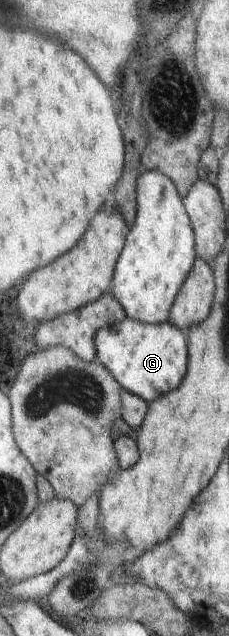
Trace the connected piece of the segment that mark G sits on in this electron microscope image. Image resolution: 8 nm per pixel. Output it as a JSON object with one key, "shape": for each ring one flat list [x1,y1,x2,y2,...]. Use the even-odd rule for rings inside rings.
{"shape":[[126,318,114,327,95,333,97,360,114,376,122,390,151,404,175,390,187,372,189,351,184,333,172,324,143,324]]}

